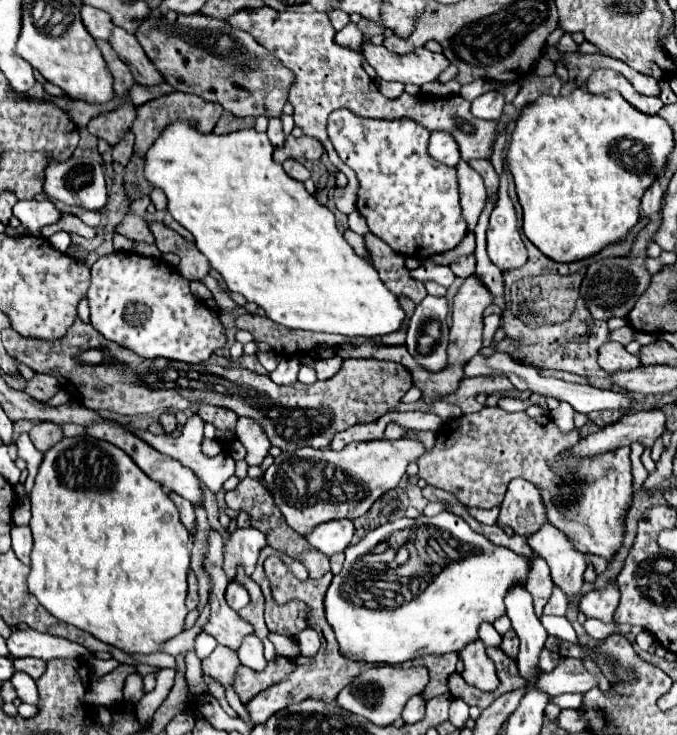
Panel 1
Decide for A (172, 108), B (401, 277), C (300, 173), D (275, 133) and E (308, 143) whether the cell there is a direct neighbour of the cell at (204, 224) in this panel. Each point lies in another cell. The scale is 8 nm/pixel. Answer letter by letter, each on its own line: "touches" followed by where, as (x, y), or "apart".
A: touches (176, 122)
B: touches (381, 279)
C: touches (290, 176)
D: touches (269, 140)
E: touches (275, 159)

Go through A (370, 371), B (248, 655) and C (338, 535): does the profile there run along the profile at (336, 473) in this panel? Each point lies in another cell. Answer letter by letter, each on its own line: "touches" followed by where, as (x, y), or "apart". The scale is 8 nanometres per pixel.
A: touches (305, 447)
B: apart
C: touches (329, 521)

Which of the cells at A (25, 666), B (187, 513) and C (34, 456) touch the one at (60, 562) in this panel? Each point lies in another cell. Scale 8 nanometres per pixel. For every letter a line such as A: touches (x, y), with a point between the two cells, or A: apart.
A: apart
B: touches (179, 514)
C: touches (36, 475)

